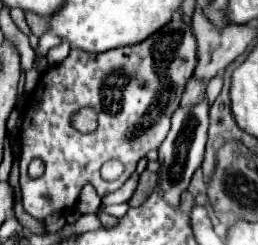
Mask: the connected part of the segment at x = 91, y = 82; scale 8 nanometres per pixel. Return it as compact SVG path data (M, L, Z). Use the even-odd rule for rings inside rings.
M176 18L162 26L158 32L148 36L146 40L132 44L132 46L122 46L114 48L108 52L100 54L90 54L78 48L72 48L68 58L62 64L50 66L38 80L38 86L34 92L26 98L24 112L22 112L22 130L20 130L20 188L22 188L22 204L24 210L38 218L44 220L46 216L54 212L64 212L68 208L74 208L80 190L86 182L90 182L98 196L104 198L106 194L118 190L134 172L136 164L140 158L144 158L150 150L158 150L164 138L170 132L170 120L174 112L180 106L182 94L186 90L188 80L194 74L194 68L198 64L198 42L192 30L192 22L188 18ZM84 106L90 106L98 114L98 128L90 134L82 134L72 126L72 118L78 110ZM40 158L46 166L44 174L40 178L30 178L28 176L28 164ZM108 160L120 160L124 164L124 172L120 178L106 182L100 176L100 168Z

